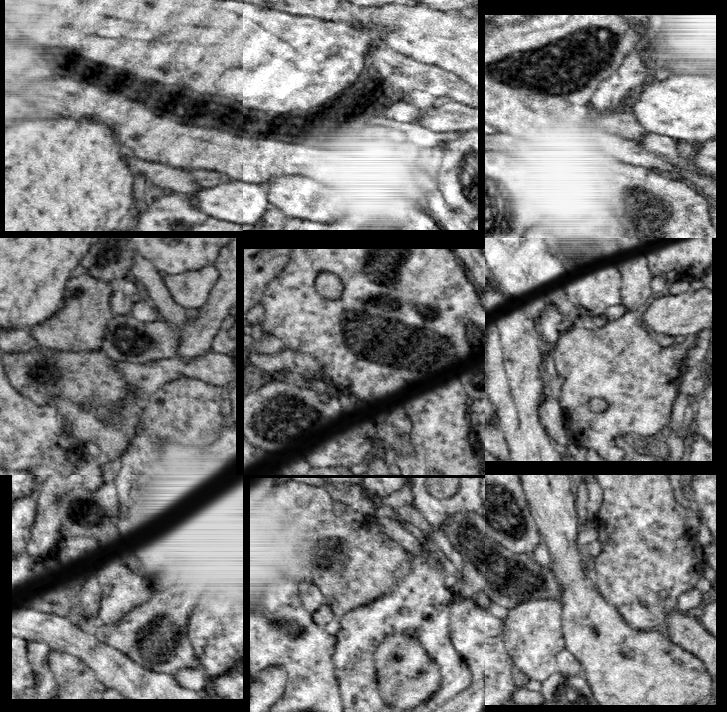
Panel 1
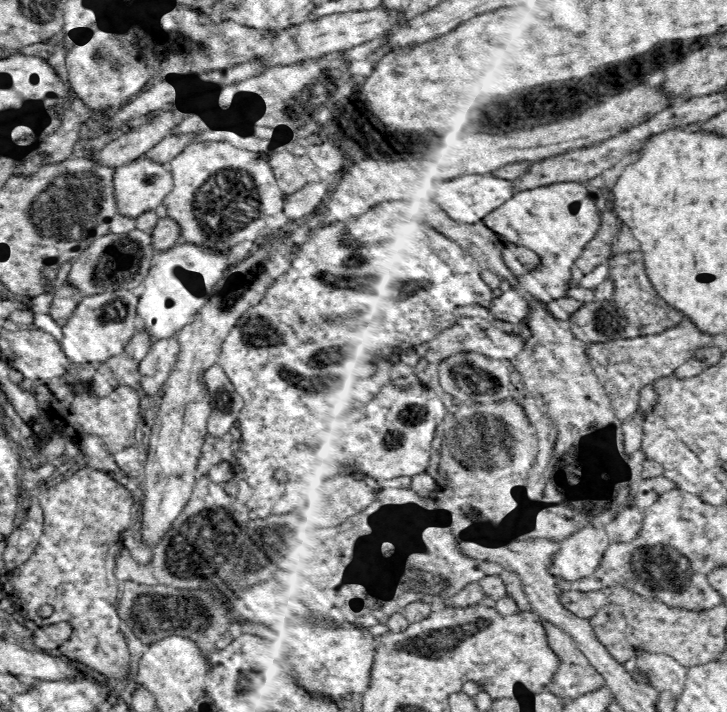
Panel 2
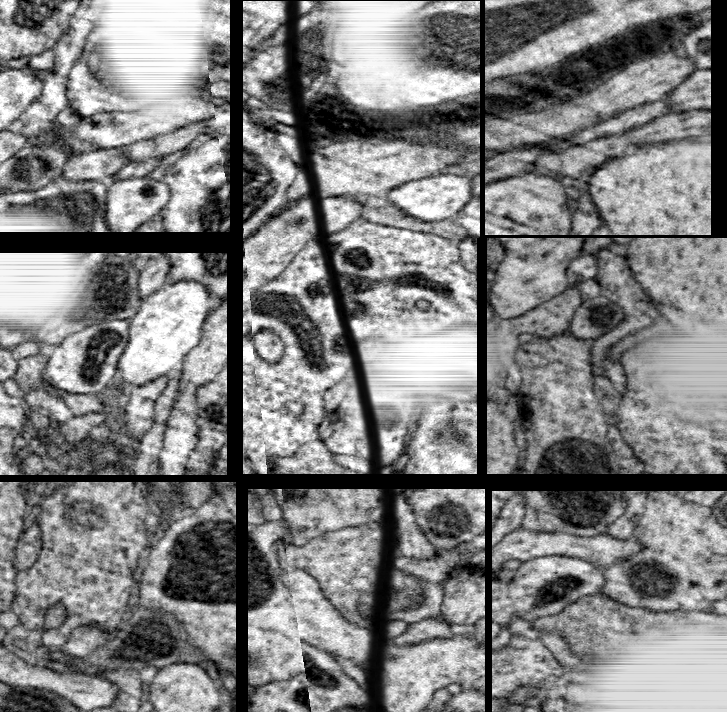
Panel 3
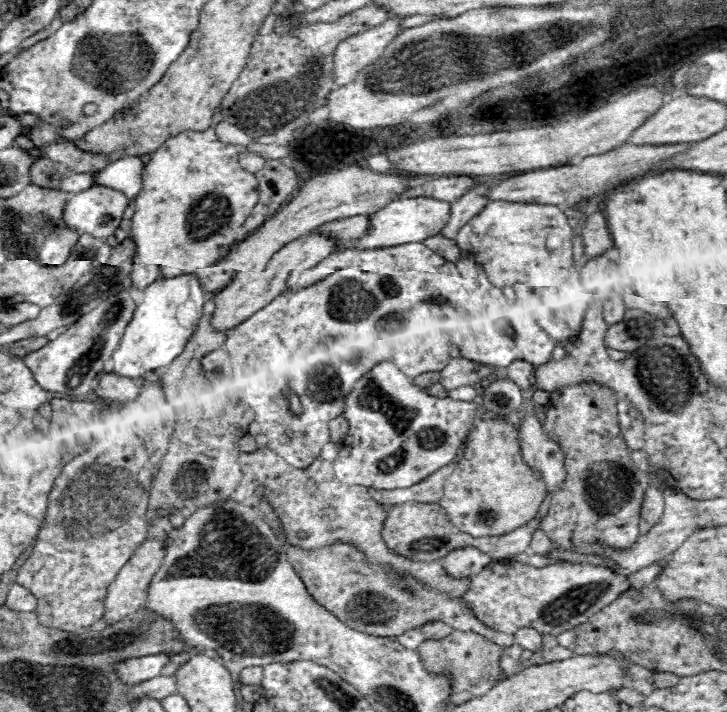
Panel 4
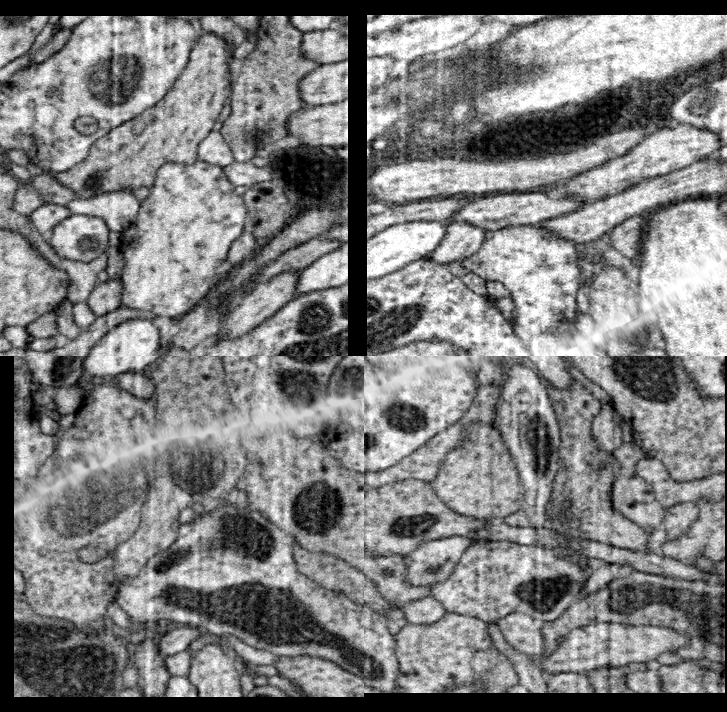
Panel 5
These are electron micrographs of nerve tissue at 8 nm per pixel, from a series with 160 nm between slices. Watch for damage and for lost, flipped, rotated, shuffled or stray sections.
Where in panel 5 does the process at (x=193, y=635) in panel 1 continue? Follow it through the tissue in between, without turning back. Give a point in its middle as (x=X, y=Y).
(x=234, y=574)

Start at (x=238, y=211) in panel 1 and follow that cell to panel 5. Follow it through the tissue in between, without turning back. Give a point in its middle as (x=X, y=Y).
(x=391, y=249)

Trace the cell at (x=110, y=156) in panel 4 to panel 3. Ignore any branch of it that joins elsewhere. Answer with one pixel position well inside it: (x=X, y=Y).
(x=177, y=139)

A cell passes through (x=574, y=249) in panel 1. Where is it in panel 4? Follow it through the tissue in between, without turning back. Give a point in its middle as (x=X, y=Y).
(x=112, y=271)

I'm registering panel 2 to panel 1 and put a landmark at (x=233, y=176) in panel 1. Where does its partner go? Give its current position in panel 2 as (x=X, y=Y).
(x=505, y=167)

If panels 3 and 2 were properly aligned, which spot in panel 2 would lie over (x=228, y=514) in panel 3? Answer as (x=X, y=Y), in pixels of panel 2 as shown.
(x=219, y=500)

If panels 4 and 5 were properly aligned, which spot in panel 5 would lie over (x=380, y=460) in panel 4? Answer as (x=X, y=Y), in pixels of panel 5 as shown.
(x=366, y=438)

